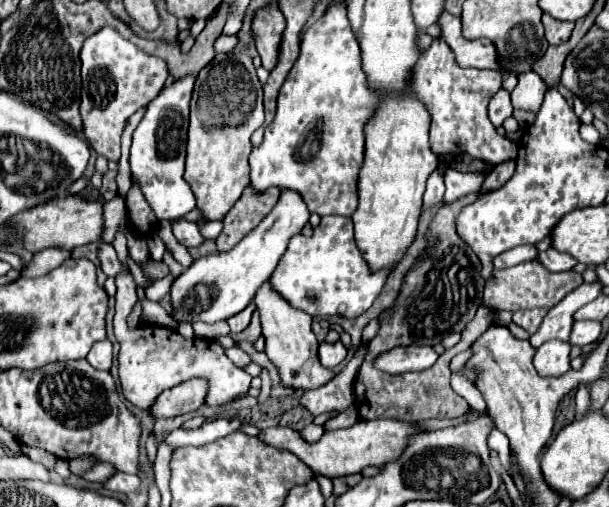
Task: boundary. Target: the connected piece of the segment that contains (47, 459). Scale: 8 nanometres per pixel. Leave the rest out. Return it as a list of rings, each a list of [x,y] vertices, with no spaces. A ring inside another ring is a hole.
[[[24,443],[20,444],[20,448],[22,453],[29,457],[33,462],[45,465],[49,471],[53,470],[57,461],[56,456],[48,453],[47,451],[44,451],[43,449],[27,446]]]

